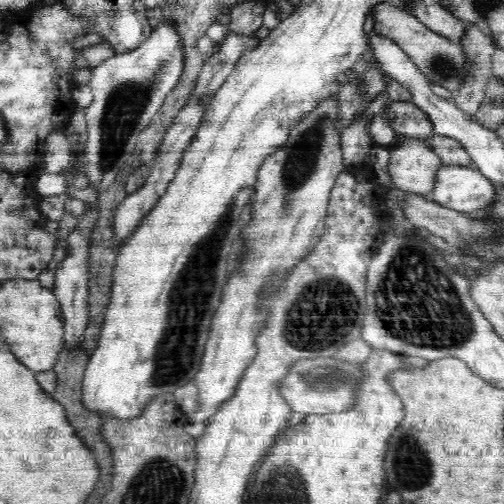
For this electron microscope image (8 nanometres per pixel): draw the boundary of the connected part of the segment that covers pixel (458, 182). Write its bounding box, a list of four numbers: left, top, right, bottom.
[428,165,496,215]

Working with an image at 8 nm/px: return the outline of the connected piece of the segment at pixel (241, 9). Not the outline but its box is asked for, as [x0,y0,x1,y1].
[226,1,266,37]

